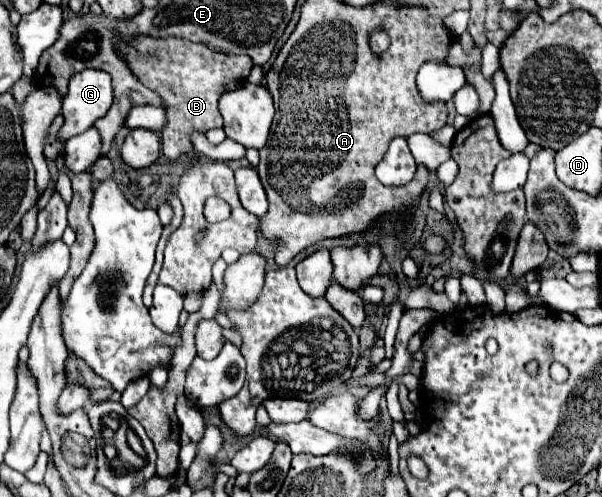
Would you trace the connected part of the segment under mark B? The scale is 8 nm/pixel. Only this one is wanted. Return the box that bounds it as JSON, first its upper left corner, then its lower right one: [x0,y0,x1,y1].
[117,36,253,160]

